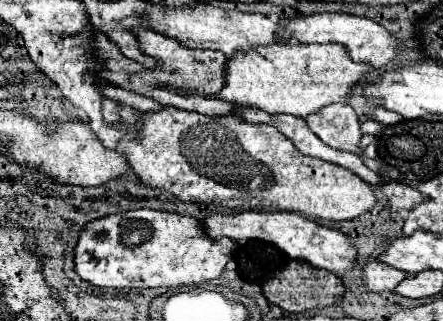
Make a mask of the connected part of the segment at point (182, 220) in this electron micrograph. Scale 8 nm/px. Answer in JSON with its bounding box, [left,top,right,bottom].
[73,210,235,288]

